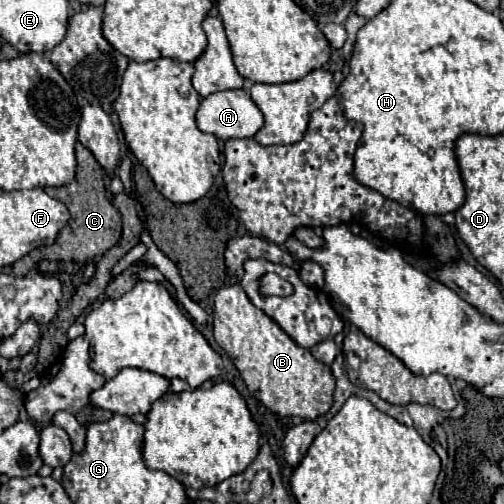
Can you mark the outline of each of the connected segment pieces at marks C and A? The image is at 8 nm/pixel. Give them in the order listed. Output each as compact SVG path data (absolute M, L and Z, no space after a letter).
M80 142L76 144L76 178L70 184L64 184L60 188L44 188L52 198L66 204L70 212L68 224L60 230L58 238L52 246L42 246L40 254L46 260L64 260L64 262L88 262L96 256L102 256L106 250L116 246L116 242L122 236L122 218L120 212L112 206L112 202L106 196L102 168L98 166L96 158L86 150Z
M238 88L238 90L222 90L222 92L214 92L214 94L204 96L200 100L200 106L198 106L198 112L196 112L196 124L202 132L214 134L220 140L250 138L262 128L264 116L258 110L258 106L252 102L250 94L242 88Z

